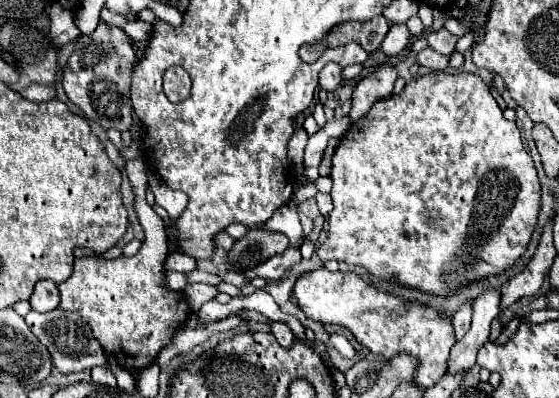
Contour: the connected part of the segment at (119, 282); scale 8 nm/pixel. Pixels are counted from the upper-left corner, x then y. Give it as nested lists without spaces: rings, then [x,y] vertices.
[[[137,159],[129,161],[125,167],[135,191],[135,211],[141,227],[145,229],[143,247],[133,257],[79,257],[71,277],[59,283],[57,289],[61,295],[59,307],[65,311],[77,311],[91,327],[103,351],[115,355],[125,369],[133,371],[149,367],[159,357],[161,349],[173,343],[175,333],[189,319],[191,307],[183,291],[171,291],[165,287],[165,261],[169,255],[169,245],[163,219],[157,217],[145,201],[145,163]]]

